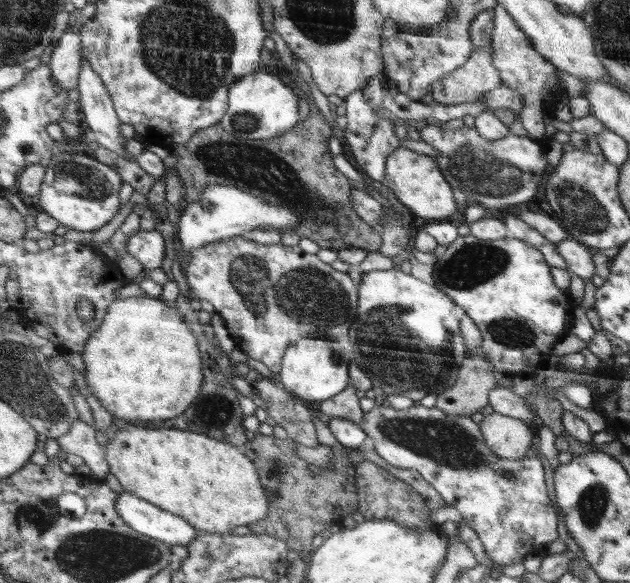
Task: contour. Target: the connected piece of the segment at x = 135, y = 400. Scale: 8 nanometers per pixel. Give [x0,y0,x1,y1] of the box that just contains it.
[82,297,203,425]

